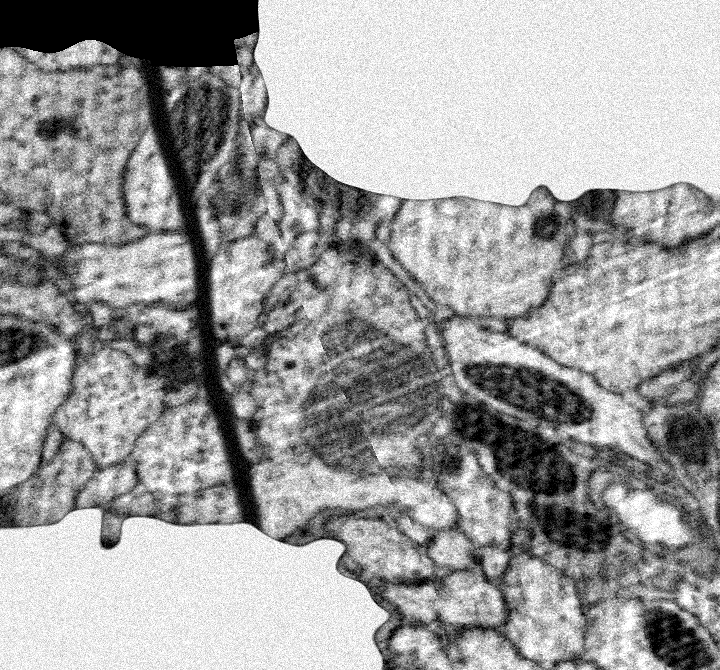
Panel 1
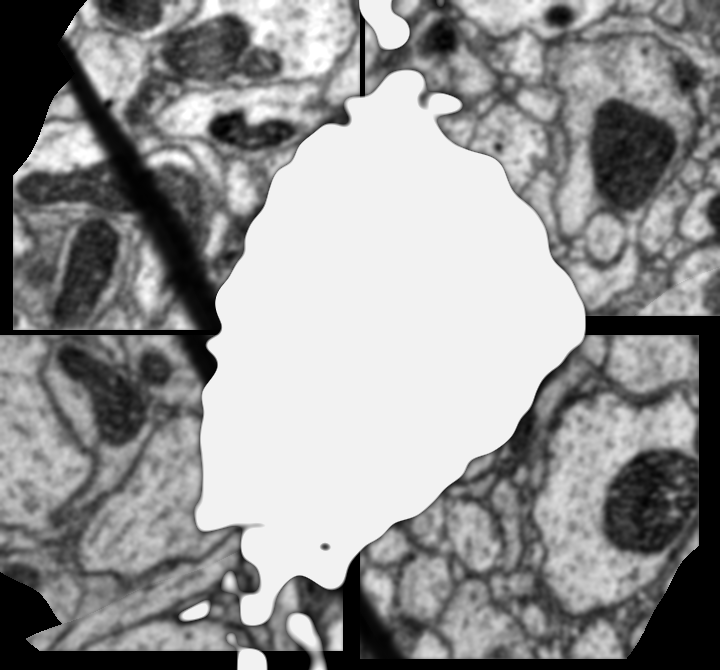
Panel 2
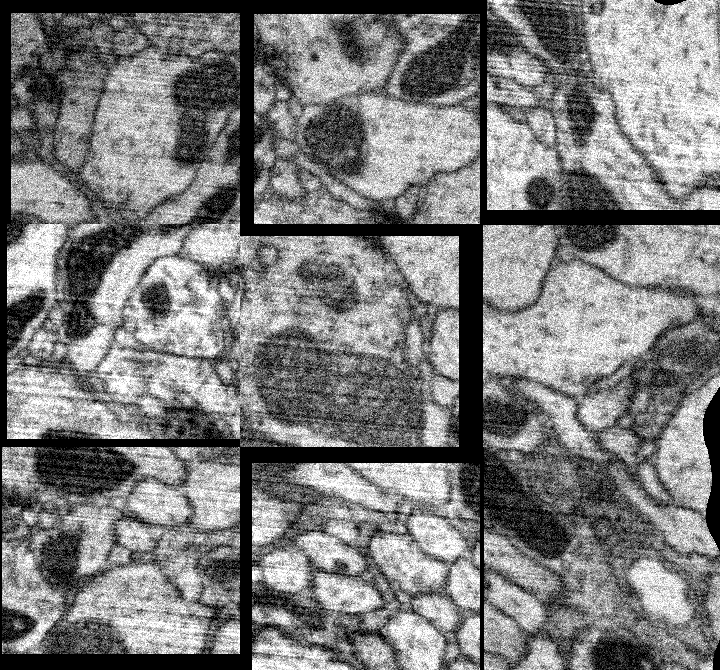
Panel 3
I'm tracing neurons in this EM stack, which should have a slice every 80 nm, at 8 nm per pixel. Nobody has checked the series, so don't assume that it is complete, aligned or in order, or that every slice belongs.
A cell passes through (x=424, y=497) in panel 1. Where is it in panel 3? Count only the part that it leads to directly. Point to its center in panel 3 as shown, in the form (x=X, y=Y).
(x=440, y=540)

